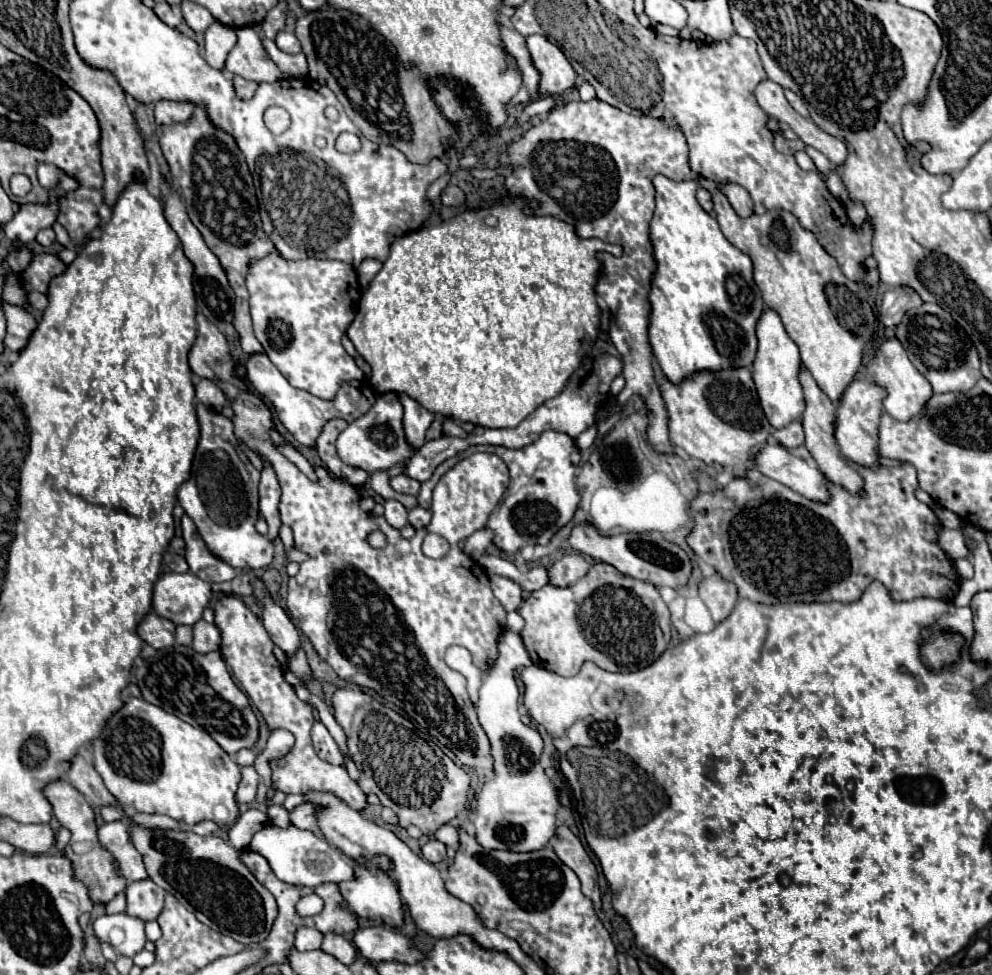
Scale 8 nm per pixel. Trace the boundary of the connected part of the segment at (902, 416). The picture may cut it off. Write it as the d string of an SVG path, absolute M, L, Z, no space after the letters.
M887 338L877 348L875 356L869 360L869 364L865 368L867 368L867 376L871 378L871 382L887 392L887 396L883 400L883 408L897 420L909 420L909 418L917 416L933 394L929 380L925 380L925 376L921 376L921 372L917 372L917 368L911 364L905 348L901 346L901 342L897 338Z

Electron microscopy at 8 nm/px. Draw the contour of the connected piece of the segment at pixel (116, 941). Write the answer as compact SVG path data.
M105 914L93 922L95 936L109 942L119 954L135 956L145 948L145 922L129 914Z

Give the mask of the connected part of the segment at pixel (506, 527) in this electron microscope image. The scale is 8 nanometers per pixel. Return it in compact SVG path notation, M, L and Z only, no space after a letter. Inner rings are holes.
M543 432L541 438L523 448L523 450L509 450L503 446L473 446L467 448L465 452L459 452L457 456L441 462L433 476L421 484L421 492L417 496L419 506L423 508L431 508L431 498L433 498L433 488L437 486L439 478L451 468L455 466L461 458L467 458L475 452L493 452L499 454L499 458L509 466L511 470L511 484L509 490L505 494L505 500L499 502L499 508L493 510L487 528L491 528L495 532L495 544L505 550L507 554L515 554L519 548L527 546L527 544L547 544L551 540L551 536L565 526L579 504L579 494L575 488L575 472L579 468L579 448L575 444L575 440L563 432Z

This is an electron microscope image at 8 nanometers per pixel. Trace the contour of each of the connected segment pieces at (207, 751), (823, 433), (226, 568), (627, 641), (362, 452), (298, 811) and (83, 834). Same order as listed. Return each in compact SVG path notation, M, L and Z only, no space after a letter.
M129 698L121 710L107 720L101 738L93 740L93 758L95 770L123 808L129 806L143 814L165 814L187 826L195 826L203 820L211 820L217 826L229 826L239 816L239 804L235 800L237 784L241 780L239 766L205 730L193 728L143 698Z
M801 364L801 372L799 372L799 382L801 382L803 394L805 394L805 412L801 416L801 424L803 424L803 430L805 430L805 446L807 446L807 450L815 458L819 470L829 480L833 480L835 484L841 484L849 492L861 490L861 486L863 486L861 476L851 466L847 466L845 458L841 456L841 452L839 452L839 448L837 448L837 444L833 440L833 422L835 422L835 406L833 406L833 402L829 400L829 396L825 396L825 392L819 388L819 384L813 380L811 372L803 364Z
M189 516L181 518L181 528L185 540L185 558L195 576L199 576L205 582L227 582L235 578L235 568L209 552L207 544L201 540Z
M597 562L573 586L559 588L559 586L547 584L545 588L531 592L523 600L523 604L517 612L525 620L521 638L523 638L523 644L531 656L531 660L537 666L551 670L559 676L575 676L579 672L579 668L583 666L583 662L595 662L599 668L603 668L607 672L635 672L635 670L641 670L641 668L647 668L649 664L653 664L663 654L663 650L667 648L669 638L671 638L669 614L667 614L667 626L659 626L657 608L665 608L665 604L661 600L659 590L653 584L649 584L647 580L633 580L631 576L617 572L617 568L613 568L611 564Z
M395 392L381 394L373 408L365 412L365 416L353 420L337 438L337 454L339 458L355 468L363 468L367 472L389 470L397 462L407 462L413 456L413 450L405 442L403 432L403 406Z
M301 802L297 808L291 812L291 824L301 828L301 830L311 830L315 836L323 836L317 824L317 812L321 812L321 804L313 802Z
M57 778L51 780L45 788L43 788L45 798L51 802L53 812L57 816L57 820L61 822L61 826L71 830L71 840L69 846L65 848L65 856L73 862L73 870L75 870L75 878L81 880L87 888L89 888L89 896L93 902L97 904L107 904L117 892L125 890L127 882L125 878L117 876L115 872L115 862L111 858L111 854L107 850L103 850L97 842L97 826L95 826L95 814L91 810L91 806L87 804L87 800L81 796L81 792L77 792L65 778Z

